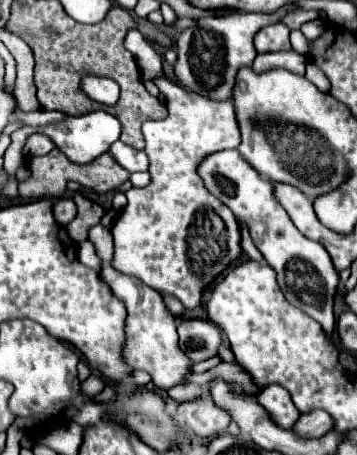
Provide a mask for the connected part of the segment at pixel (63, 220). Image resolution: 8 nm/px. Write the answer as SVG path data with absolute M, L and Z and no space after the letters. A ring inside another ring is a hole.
M70 197L60 199L60 201L56 203L56 207L54 207L54 217L56 217L56 221L58 221L60 225L70 223L70 221L76 217L76 205L74 205L74 201L72 201Z

